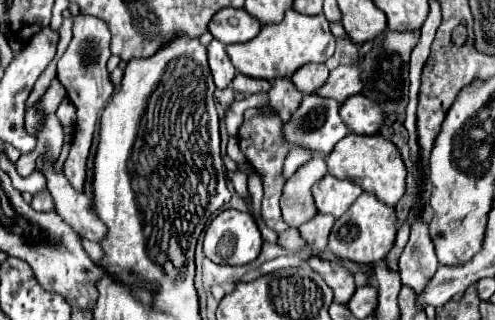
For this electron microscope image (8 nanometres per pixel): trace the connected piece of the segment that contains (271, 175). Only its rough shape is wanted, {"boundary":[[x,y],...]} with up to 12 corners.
{"boundary":[[259,112],[241,124],[241,152],[263,176],[263,222],[289,230],[279,196],[283,160],[281,118]]}

